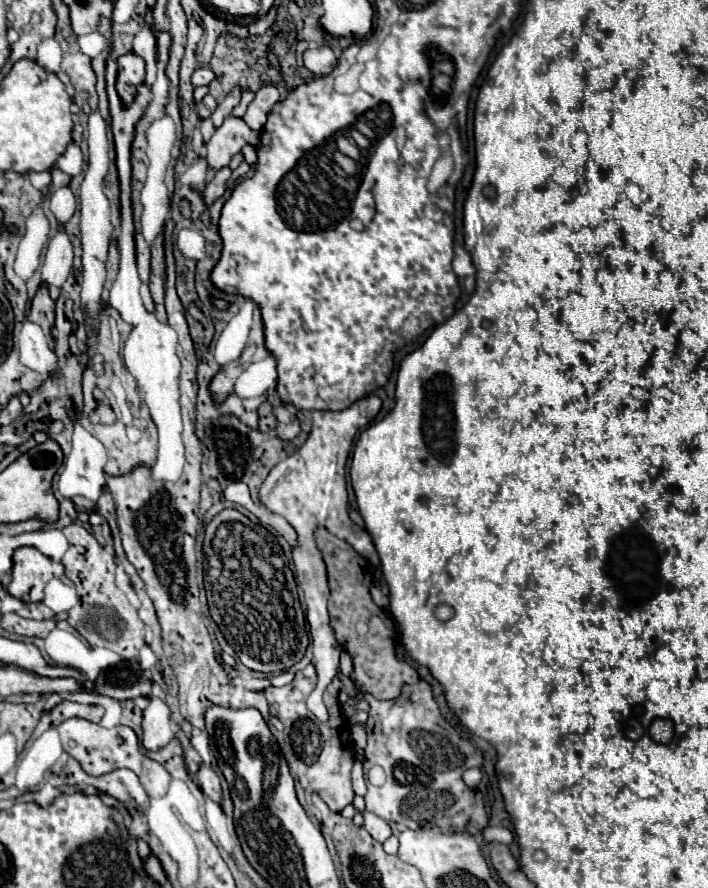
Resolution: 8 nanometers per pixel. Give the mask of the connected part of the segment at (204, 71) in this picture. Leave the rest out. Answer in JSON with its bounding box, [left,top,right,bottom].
[192,66,214,86]

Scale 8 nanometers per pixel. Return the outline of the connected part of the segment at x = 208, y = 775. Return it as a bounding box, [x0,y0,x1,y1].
[194,766,222,804]

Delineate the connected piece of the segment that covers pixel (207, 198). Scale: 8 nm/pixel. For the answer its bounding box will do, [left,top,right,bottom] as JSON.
[204,168,232,206]

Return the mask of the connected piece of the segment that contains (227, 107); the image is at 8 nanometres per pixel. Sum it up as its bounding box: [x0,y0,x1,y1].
[212,88,242,128]

